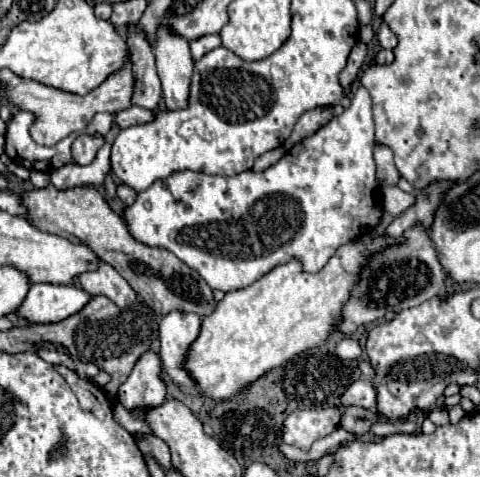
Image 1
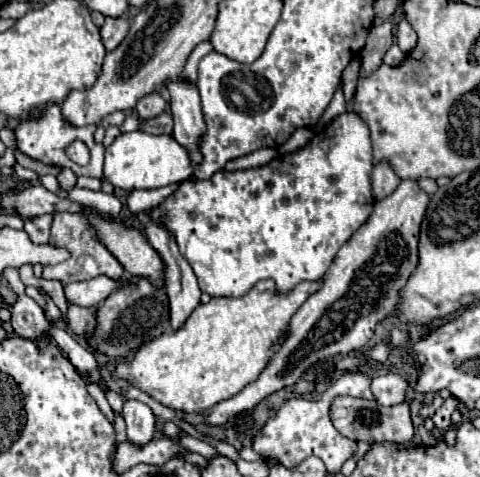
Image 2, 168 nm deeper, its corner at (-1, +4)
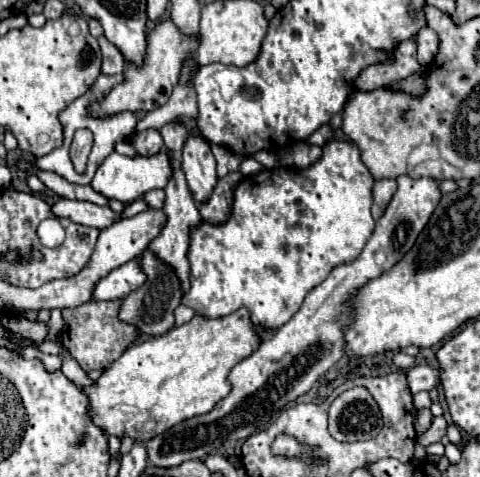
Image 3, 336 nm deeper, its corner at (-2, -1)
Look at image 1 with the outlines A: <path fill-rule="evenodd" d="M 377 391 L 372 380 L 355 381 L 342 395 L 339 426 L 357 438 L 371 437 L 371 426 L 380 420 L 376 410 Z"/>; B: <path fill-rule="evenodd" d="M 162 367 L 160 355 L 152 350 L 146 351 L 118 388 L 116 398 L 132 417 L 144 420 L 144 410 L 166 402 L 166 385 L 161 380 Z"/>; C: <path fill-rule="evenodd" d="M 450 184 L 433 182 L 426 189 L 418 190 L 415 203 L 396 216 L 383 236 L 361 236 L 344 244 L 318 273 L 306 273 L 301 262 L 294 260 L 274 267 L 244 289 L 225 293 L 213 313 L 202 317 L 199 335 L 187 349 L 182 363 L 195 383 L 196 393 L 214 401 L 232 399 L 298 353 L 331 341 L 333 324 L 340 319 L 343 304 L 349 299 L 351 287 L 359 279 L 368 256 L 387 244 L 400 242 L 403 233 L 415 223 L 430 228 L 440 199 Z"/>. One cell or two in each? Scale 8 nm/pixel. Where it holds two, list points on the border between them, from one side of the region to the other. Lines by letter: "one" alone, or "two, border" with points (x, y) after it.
A: two, border (343, 407), (356, 405), (375, 410)
B: one
C: one

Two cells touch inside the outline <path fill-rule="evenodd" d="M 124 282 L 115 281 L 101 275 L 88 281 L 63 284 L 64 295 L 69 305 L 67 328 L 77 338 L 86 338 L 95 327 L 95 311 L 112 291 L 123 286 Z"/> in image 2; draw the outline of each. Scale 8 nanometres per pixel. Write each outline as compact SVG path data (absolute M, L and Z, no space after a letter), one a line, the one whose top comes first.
M101 275L88 281L63 284L63 290L68 304L84 308L98 308L112 291L123 285L124 282Z
M69 304L67 310L67 328L77 338L86 338L87 334L92 333L95 327L95 311L97 308L77 307Z

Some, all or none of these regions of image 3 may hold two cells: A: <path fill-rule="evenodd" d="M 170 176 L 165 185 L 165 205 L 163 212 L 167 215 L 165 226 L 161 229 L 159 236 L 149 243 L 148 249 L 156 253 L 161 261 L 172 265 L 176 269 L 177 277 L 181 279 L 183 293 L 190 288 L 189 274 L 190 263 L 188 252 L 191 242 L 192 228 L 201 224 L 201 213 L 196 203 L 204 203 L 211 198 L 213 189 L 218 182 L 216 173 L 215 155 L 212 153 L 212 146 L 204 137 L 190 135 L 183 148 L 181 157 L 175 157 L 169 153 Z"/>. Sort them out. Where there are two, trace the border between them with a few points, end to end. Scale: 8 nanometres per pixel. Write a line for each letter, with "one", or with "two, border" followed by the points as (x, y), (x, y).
A: two, border (181, 157), (181, 169), (190, 194), (196, 202)

